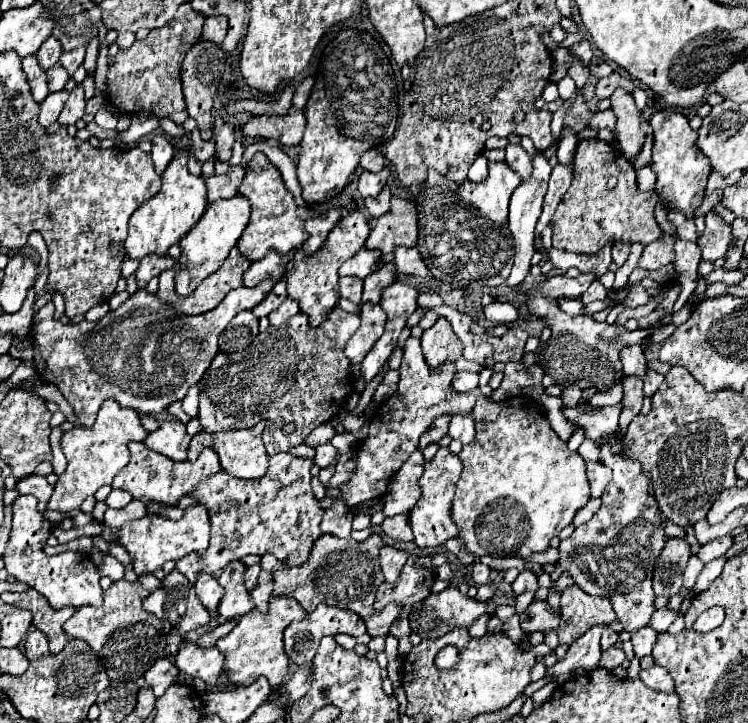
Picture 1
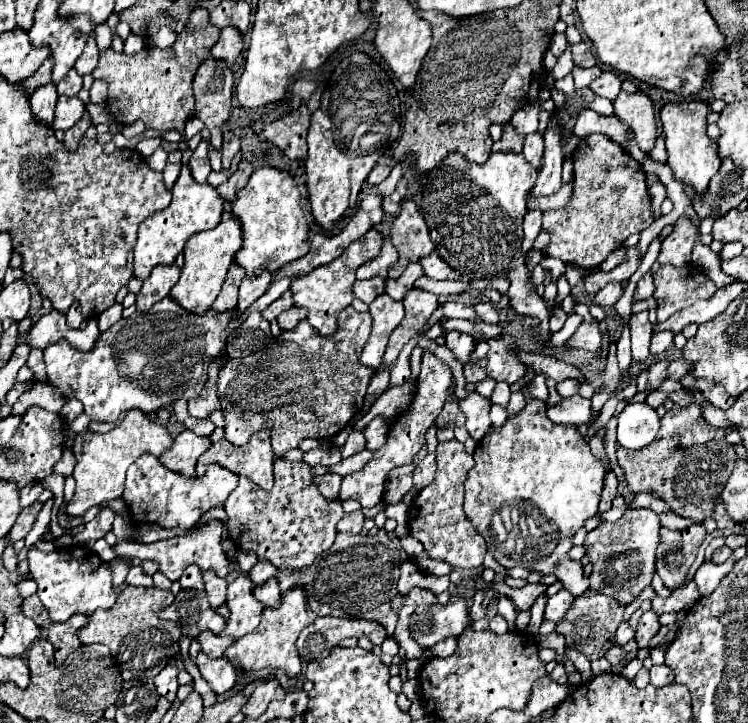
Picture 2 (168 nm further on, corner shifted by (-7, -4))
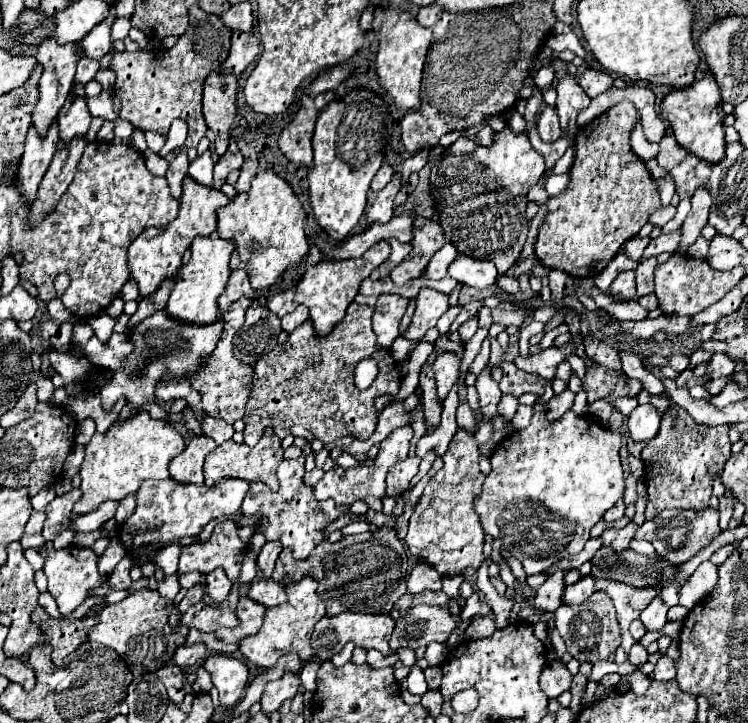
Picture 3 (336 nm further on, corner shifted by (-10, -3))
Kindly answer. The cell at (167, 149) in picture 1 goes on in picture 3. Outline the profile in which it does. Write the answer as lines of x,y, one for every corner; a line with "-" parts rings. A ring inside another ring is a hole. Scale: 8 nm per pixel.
178,153
172,161
170,161
170,167
168,167
168,173
166,173
166,179
168,179
168,185
170,185
170,193
174,199
180,199
180,193
182,193
182,179
186,177
188,173
188,157
186,153

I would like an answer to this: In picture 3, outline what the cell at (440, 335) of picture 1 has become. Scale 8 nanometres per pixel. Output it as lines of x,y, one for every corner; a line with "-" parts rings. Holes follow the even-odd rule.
472,317
472,319
470,319
470,321
466,321
464,325
460,325
458,333
460,333
460,337
462,337
462,343
470,341
470,339
472,339
472,335
476,333
476,329
478,329
478,317

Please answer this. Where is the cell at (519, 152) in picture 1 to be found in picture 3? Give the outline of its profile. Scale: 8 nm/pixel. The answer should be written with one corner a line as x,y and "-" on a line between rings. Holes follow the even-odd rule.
546,105
540,113
540,119
538,119
538,133
542,137
542,141
556,141
560,135
562,135
562,129
560,129
560,121
558,121
558,113
556,113
556,107
550,107

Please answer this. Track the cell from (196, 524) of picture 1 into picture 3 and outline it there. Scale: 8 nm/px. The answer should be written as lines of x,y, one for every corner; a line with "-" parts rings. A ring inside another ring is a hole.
228,519
214,527
210,541
182,547
178,573
200,571
206,575
206,573
222,567
226,571
228,579
232,583
236,583
240,577
244,551
246,551
246,543
238,537
236,523
232,519

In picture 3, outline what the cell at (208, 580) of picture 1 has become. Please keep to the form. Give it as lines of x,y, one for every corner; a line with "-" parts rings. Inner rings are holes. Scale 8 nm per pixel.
216,569
216,571
208,573
206,581
208,581
208,595
212,597
212,601
222,603
232,589
232,581
226,577
226,573
222,569

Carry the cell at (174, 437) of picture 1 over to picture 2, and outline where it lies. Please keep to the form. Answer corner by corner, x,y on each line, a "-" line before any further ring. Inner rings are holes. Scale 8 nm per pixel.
183,430
173,438
173,444
167,452
163,452
163,456
159,458
159,462
163,466
167,466
173,472
179,472
183,476
195,476
195,464
197,458
209,450
211,442
207,436
197,436
191,430

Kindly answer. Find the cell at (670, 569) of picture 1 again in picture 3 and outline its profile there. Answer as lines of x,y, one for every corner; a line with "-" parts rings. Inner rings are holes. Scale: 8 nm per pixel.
666,509
660,515
656,515
652,521
646,521
638,531
636,539
650,541
658,555
668,559
670,563
684,563
690,557
694,557
702,547
706,547
718,533
720,513
716,509
704,509
704,511
690,511
690,509

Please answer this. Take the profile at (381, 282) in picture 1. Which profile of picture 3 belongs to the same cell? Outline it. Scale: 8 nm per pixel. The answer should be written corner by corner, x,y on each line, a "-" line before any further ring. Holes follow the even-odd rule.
446,243
430,261
424,277
426,279
442,279
448,275
448,267
450,263
458,257
458,249
454,247
454,243

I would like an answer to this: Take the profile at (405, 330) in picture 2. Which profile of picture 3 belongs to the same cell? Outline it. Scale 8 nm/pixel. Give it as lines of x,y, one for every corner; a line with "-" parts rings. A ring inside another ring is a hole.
420,289
418,297
416,297
416,311
412,317
412,323
406,331
406,339
420,339
428,329
436,327
436,321
448,311
450,303
448,303
448,295
438,293
434,289

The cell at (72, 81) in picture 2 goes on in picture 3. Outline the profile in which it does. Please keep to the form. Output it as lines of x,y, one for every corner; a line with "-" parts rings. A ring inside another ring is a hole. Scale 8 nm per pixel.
82,57
78,61
78,71
76,71
76,83
88,83
94,79
94,75
98,73
100,69
100,61
92,61
88,57

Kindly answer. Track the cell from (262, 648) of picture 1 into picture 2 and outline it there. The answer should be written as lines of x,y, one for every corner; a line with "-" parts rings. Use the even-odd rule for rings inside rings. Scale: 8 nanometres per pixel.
297,586
295,590
287,590
281,596
281,608
277,610
263,610
261,614
261,624
249,632
247,636
235,640
233,646
225,650
225,658
231,662
239,662
239,666
255,680
267,680
275,676
275,670
283,670
289,678
295,678
301,672
301,660
295,648
295,640
299,632
309,626
317,616
311,612
307,606
307,598
303,590

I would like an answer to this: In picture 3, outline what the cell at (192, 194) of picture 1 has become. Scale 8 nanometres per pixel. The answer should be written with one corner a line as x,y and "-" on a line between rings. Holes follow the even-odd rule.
186,177
184,179
184,185
182,185
182,199
180,199
180,213
178,217
164,227
164,231
160,229
146,229
130,247
128,247
128,267
130,267
130,277
138,283
138,291
140,291
140,297
146,297
146,295
152,295
160,283
164,279
172,279
176,277
180,265
182,265
182,255
184,251
190,247
192,239
194,237
202,237
202,235
210,235
212,231
216,231
216,209
226,205
230,199
222,193
222,191
216,191
212,187
204,187
200,183
194,183
194,179

